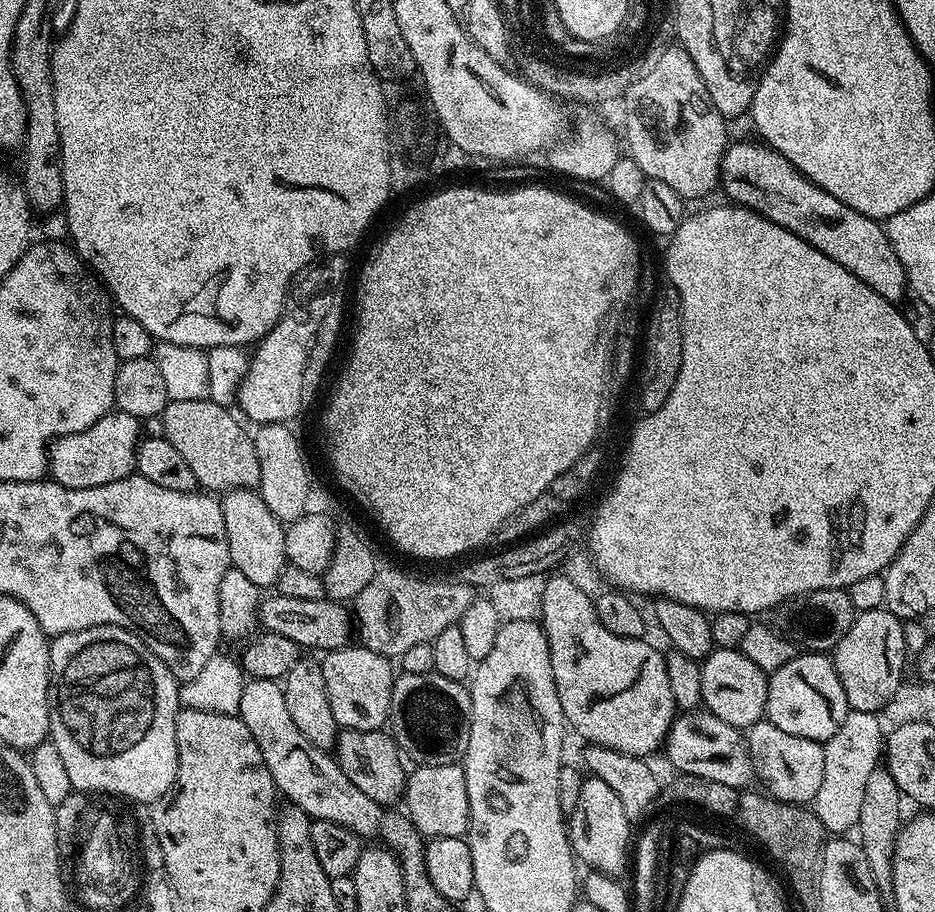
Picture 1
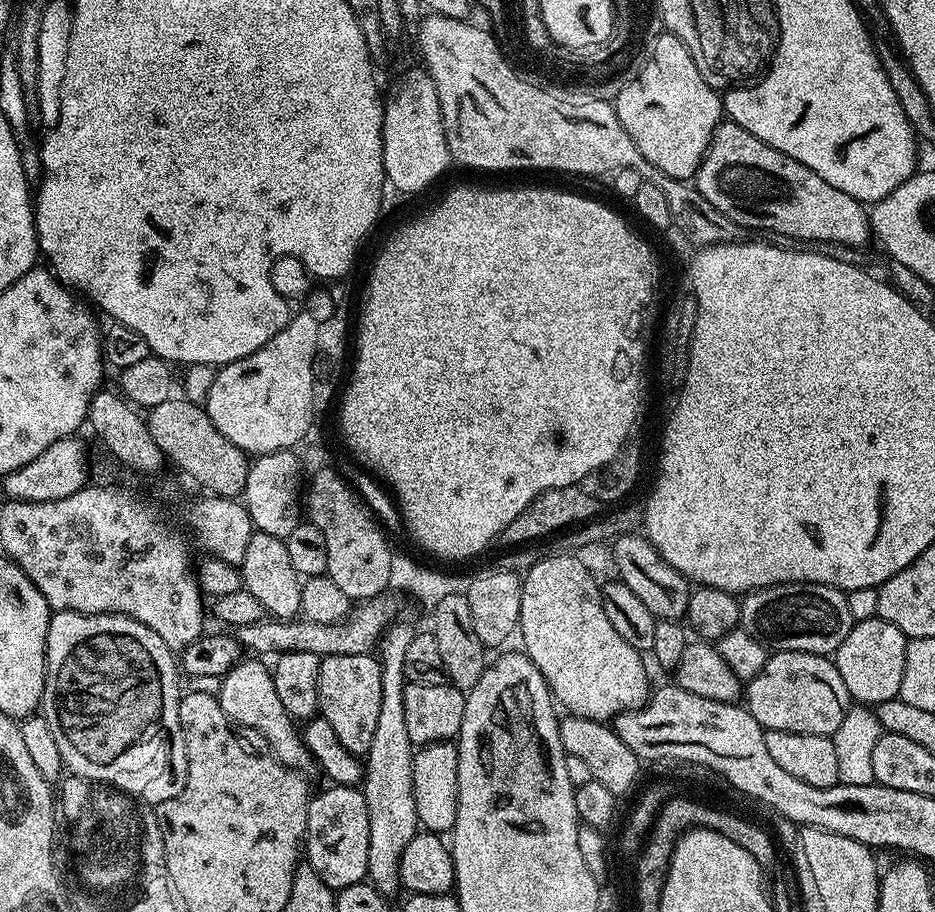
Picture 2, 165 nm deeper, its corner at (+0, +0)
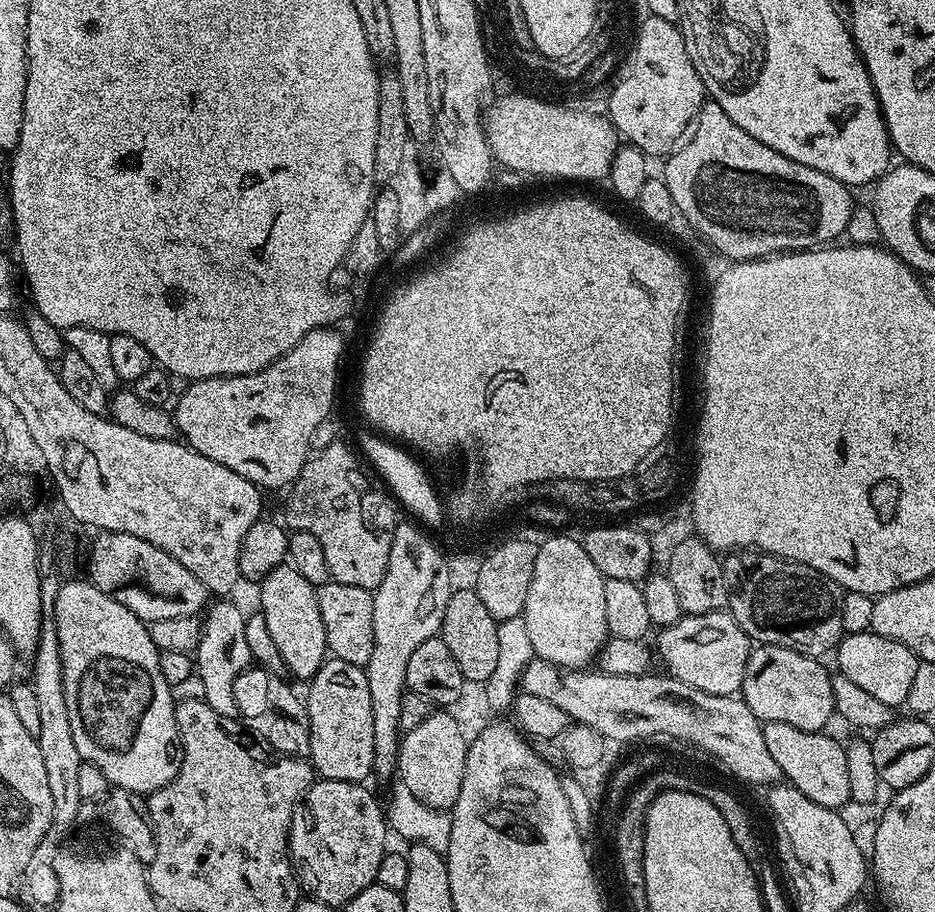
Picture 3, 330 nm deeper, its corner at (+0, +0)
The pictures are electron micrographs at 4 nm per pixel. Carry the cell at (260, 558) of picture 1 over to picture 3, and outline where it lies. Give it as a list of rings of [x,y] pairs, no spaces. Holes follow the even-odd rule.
[[[287,562],[270,570],[270,574],[259,581],[258,588],[259,611],[266,618],[266,626],[274,637],[274,646],[278,646],[278,654],[285,669],[289,673],[292,671],[303,682],[311,681],[329,655],[322,614],[318,614],[316,588],[306,582],[306,578],[302,578],[302,574],[298,574],[298,570],[294,570]]]

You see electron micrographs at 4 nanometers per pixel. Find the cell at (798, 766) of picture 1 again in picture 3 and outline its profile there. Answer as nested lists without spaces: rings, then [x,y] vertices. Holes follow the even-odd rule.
[[[767,722],[763,730],[766,750],[770,750],[770,758],[778,762],[781,777],[802,790],[810,802],[840,810],[844,803],[851,801],[847,750],[843,743],[839,744],[834,737],[828,736],[827,731],[807,732],[798,730],[798,726],[786,726],[786,722]]]

